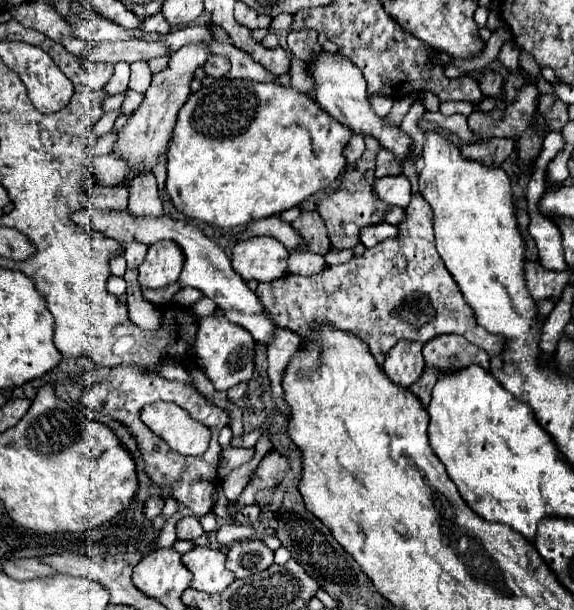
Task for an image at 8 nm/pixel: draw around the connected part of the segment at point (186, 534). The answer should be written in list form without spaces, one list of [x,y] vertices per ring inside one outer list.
[[[184,516],[176,524],[176,534],[178,534],[178,540],[196,540],[196,538],[200,538],[204,534],[204,530],[202,530],[198,518]]]

